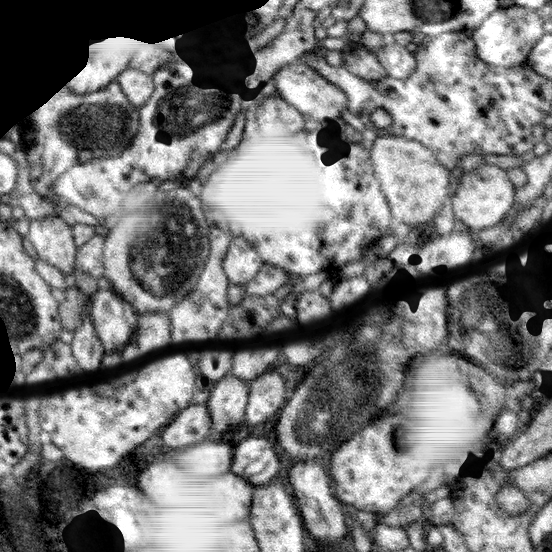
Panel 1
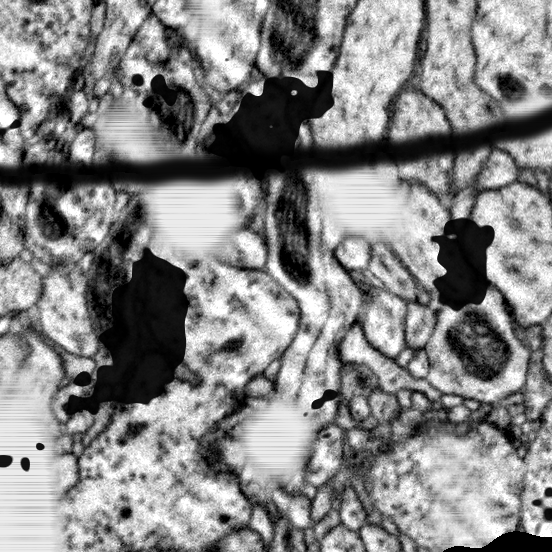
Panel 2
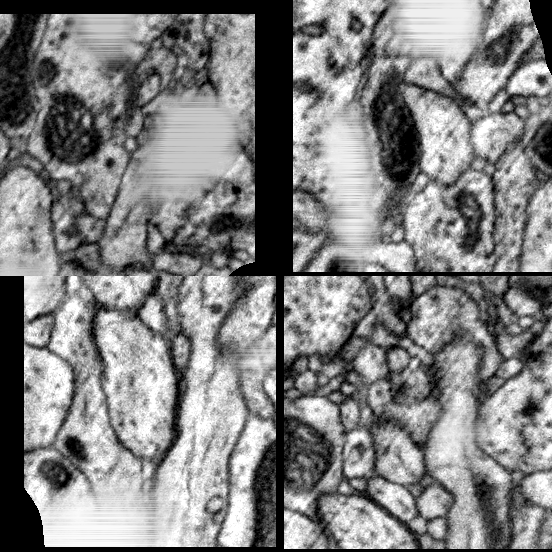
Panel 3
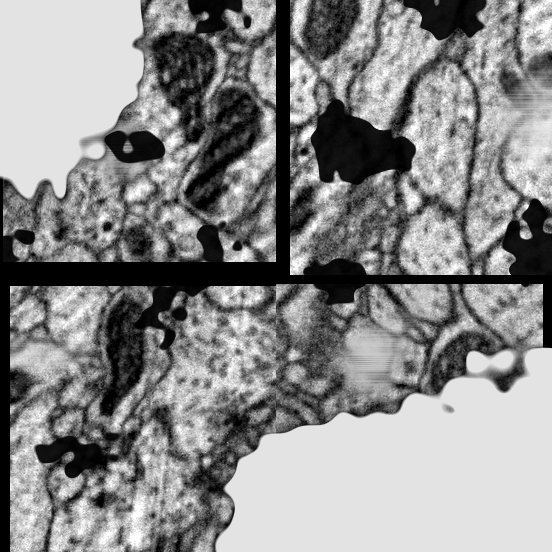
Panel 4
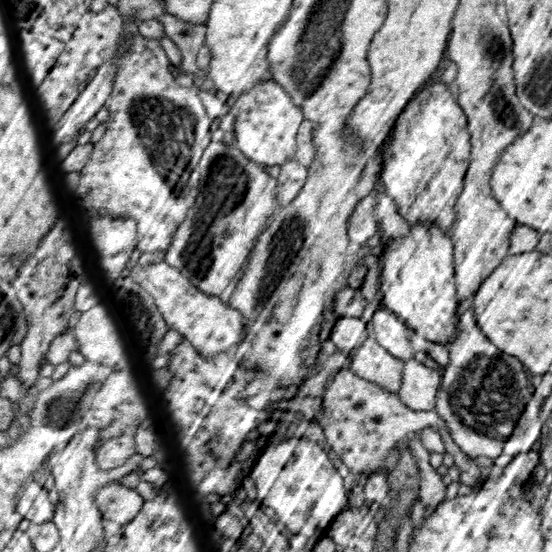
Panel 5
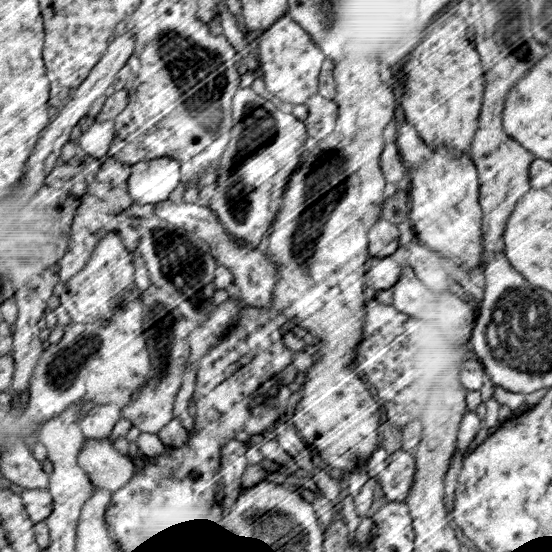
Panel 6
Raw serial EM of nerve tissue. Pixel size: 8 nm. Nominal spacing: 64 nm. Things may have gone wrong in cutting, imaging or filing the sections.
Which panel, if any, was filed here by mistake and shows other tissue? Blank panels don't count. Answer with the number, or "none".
1

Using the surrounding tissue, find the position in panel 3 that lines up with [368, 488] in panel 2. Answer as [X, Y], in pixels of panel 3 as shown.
[382, 291]

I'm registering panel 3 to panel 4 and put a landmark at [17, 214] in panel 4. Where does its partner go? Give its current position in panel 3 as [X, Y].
[515, 206]

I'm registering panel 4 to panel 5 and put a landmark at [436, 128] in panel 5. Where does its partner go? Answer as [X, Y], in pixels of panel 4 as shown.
[445, 97]

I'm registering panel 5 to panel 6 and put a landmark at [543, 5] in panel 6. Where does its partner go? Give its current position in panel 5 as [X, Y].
[532, 68]

